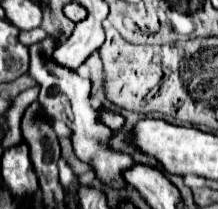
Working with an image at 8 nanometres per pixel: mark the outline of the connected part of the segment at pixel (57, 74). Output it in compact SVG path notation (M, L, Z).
M48 36L44 42L40 44L32 44L30 46L30 76L36 78L36 82L40 84L40 114L48 114L48 118L52 118L54 122L64 122L70 128L70 140L76 152L76 158L82 162L88 162L94 170L96 176L114 186L114 188L122 188L126 186L122 172L132 166L132 158L126 152L116 152L108 146L110 138L112 138L112 130L104 124L100 124L98 120L98 112L90 106L90 80L80 78L76 72L58 66L54 62L50 62L48 58L52 56L54 50L54 38Z

